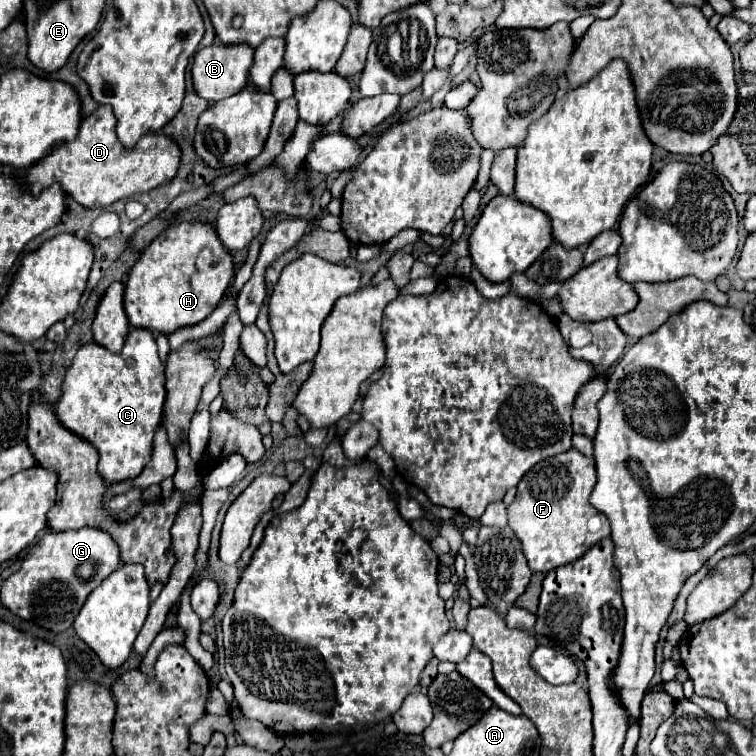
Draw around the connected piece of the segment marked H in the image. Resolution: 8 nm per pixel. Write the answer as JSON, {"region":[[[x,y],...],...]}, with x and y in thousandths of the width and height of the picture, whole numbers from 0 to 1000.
{"region":[[[239,292],[226,298],[189,329],[171,358],[163,390],[168,422],[176,433],[194,433],[197,438],[218,443],[258,430],[282,414],[308,364],[308,343],[303,332],[295,332],[290,316],[284,316],[282,298],[263,292]]]}

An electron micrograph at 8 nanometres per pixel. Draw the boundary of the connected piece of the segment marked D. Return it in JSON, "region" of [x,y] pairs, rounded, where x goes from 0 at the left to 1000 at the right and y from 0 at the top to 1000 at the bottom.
{"region":[[[131,139],[104,165],[99,187],[75,194],[70,202],[52,210],[33,229],[33,242],[44,258],[52,258],[57,247],[67,247],[73,239],[81,250],[94,258],[104,271],[115,276],[144,274],[157,263],[168,263],[181,255],[194,255],[210,247],[216,239],[231,234],[237,221],[237,194],[218,179],[197,176],[181,187],[179,194],[168,197],[152,179],[152,152],[147,142]]]}

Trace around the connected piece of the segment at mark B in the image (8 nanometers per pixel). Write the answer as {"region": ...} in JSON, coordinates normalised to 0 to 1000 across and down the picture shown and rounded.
{"region":[[[282,57],[279,62],[266,65],[258,73],[255,89],[253,89],[258,123],[274,131],[276,136],[287,136],[298,128],[316,123],[327,112],[327,94],[332,89],[332,73],[335,73],[335,65],[329,62],[292,62],[292,57]]]}

